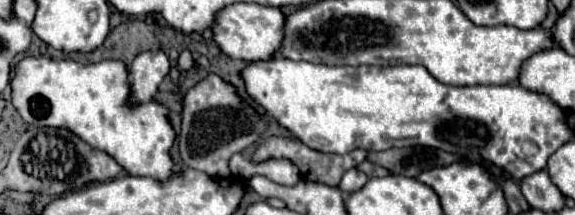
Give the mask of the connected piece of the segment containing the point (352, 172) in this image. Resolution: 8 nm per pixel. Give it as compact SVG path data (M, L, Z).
M348 169L348 171L342 175L342 181L340 181L338 187L340 187L344 193L352 193L352 191L360 189L366 181L368 181L368 177L366 177L362 171L358 171L358 169Z

